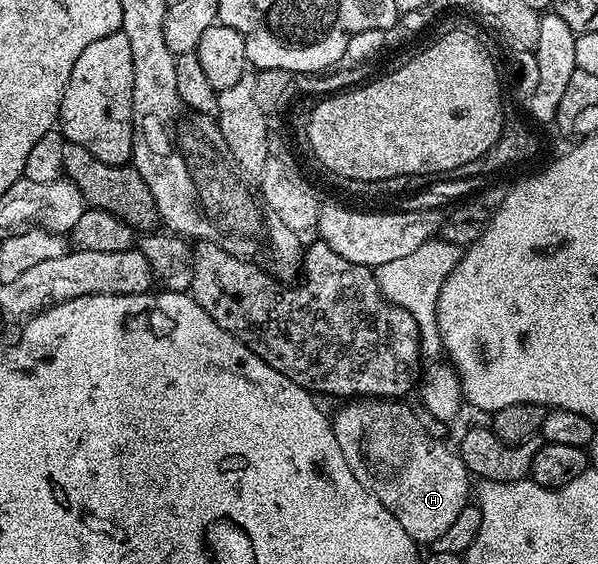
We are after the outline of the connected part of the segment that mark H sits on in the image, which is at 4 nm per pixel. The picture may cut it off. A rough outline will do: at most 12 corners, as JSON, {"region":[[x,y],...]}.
{"region":[[397,399],[332,414],[347,465],[432,543],[471,501],[460,456]]}

